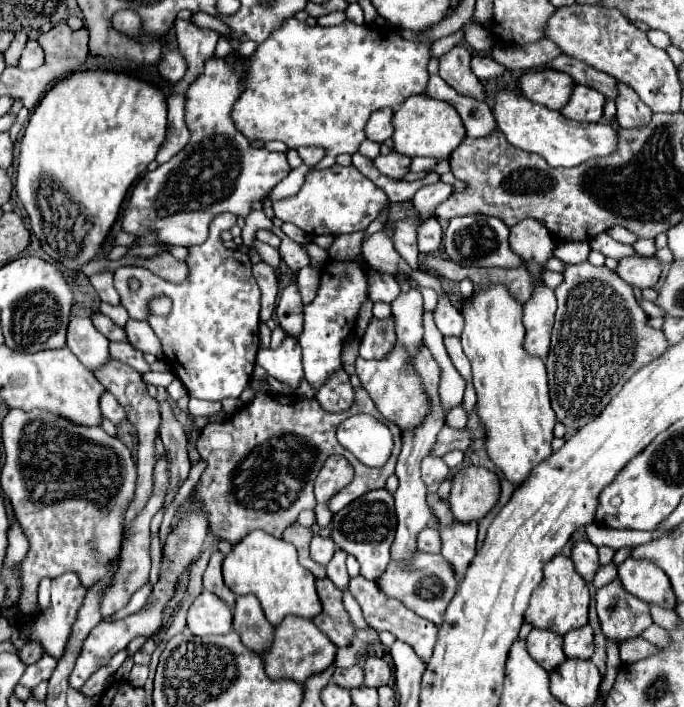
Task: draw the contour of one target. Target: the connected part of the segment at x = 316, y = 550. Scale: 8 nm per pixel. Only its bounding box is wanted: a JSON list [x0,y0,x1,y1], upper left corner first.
[309,535,335,565]

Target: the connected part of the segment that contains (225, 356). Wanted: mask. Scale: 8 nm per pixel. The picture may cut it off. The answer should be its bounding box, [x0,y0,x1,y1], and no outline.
[115,213,261,401]

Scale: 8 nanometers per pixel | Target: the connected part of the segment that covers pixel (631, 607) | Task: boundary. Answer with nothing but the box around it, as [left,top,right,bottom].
[597,579,653,641]

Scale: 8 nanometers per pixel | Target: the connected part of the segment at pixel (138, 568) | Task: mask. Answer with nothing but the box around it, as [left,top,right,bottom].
[101,451,169,615]

